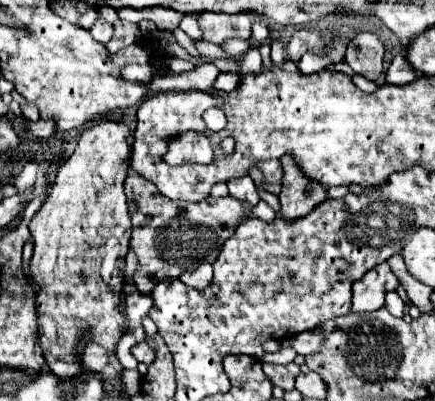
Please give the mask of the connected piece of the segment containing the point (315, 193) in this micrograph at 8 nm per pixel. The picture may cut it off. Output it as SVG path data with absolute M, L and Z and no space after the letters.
M284 157L284 183L282 183L282 193L278 197L282 203L280 211L282 219L296 221L308 215L322 201L326 201L326 187L320 187L320 183L304 179L296 163L292 163L290 157Z

